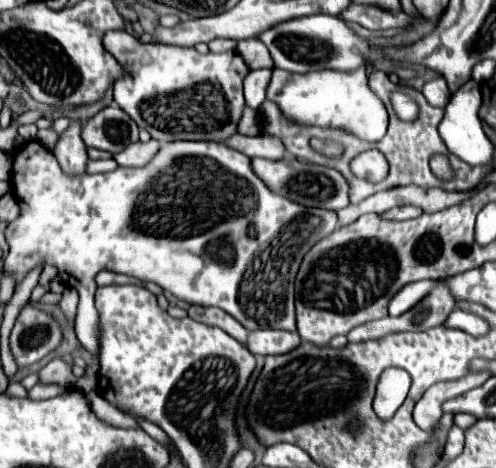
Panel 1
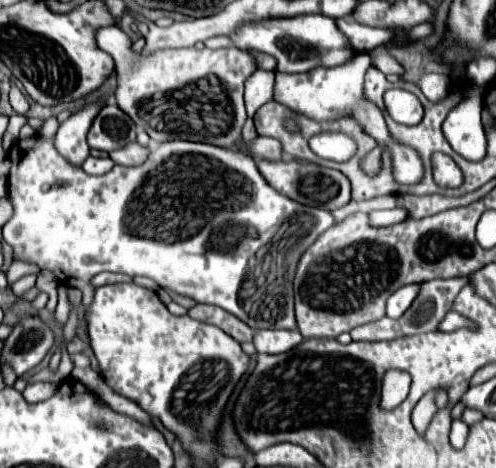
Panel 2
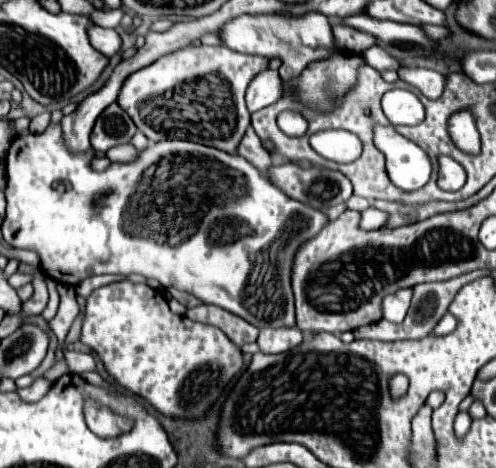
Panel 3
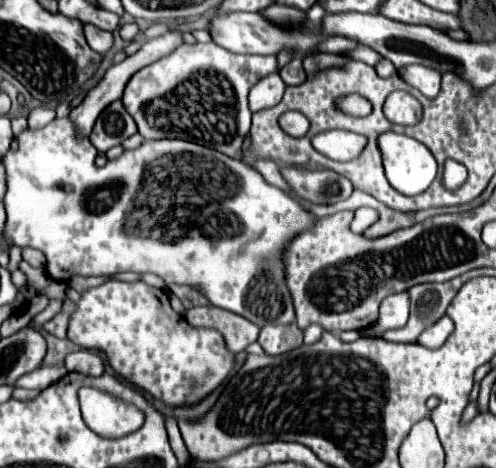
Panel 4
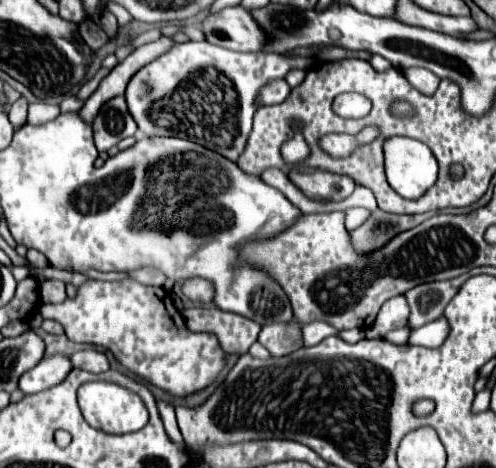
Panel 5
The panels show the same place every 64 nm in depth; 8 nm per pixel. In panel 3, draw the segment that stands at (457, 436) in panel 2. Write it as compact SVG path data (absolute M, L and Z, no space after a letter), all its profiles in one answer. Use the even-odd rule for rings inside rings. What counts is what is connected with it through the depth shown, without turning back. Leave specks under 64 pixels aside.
M464 410L464 412L460 412L460 414L456 416L454 430L456 430L456 436L458 436L458 438L462 438L462 436L468 432L468 428L470 428L470 422L472 422L472 418L470 418L468 410Z

